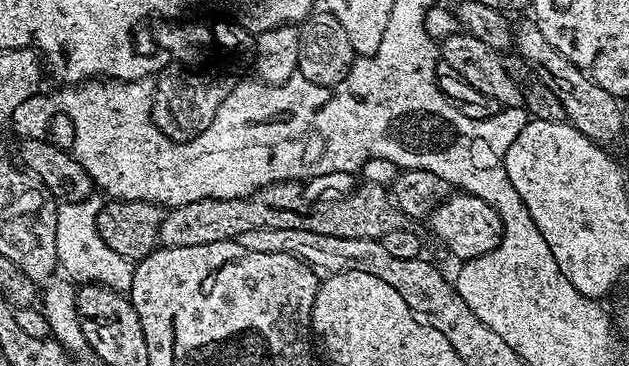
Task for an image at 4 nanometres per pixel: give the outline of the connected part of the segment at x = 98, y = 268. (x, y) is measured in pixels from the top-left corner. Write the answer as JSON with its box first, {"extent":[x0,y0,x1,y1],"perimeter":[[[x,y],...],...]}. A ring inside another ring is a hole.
{"extent":[58,196,133,295],"perimeter":[[[93,196],[81,202],[66,202],[58,212],[58,266],[73,283],[105,286],[127,295],[132,288],[133,263],[118,256],[114,248],[106,245],[106,240],[98,236],[96,221],[102,205],[101,199]]]}

